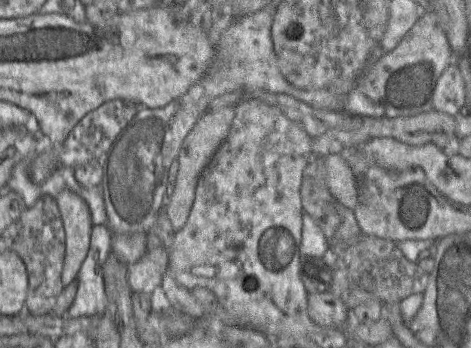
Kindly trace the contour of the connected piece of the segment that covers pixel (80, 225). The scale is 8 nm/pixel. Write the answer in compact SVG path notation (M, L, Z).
M70 190L55 198L65 229L66 251L61 280L63 287L76 280L90 247L92 221L85 200Z

